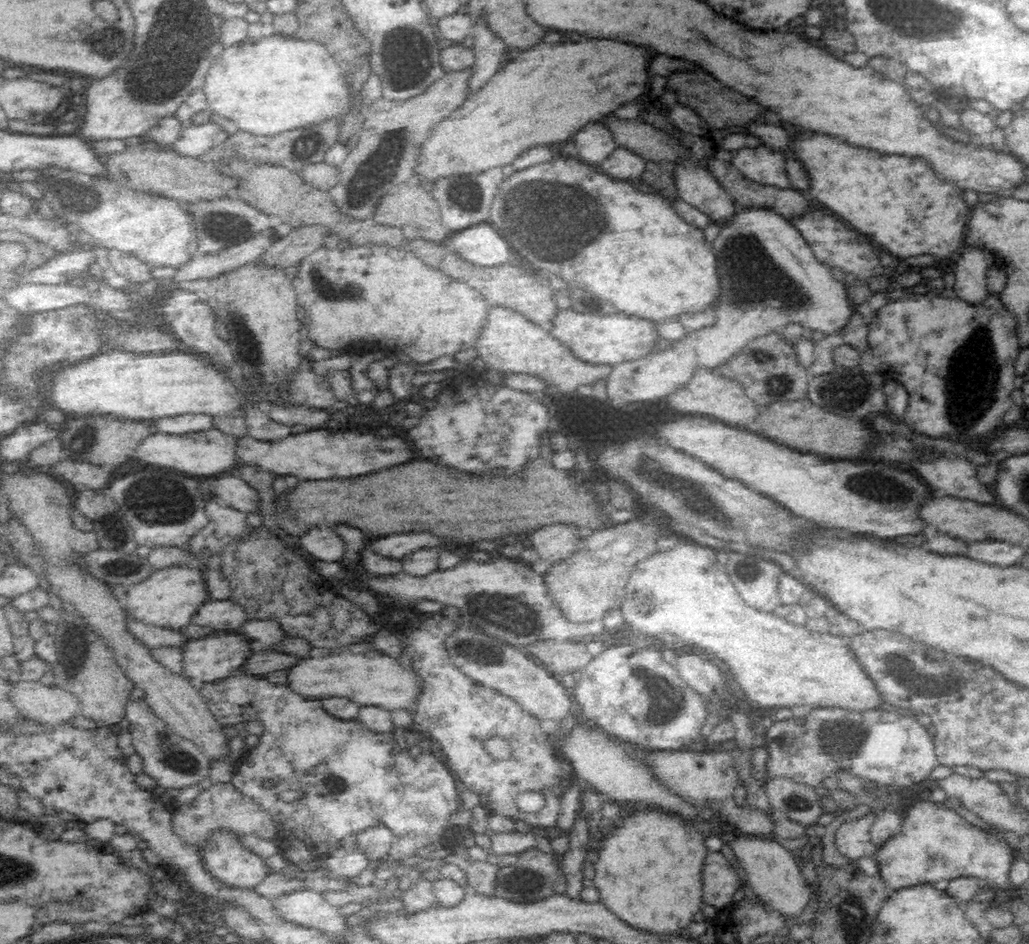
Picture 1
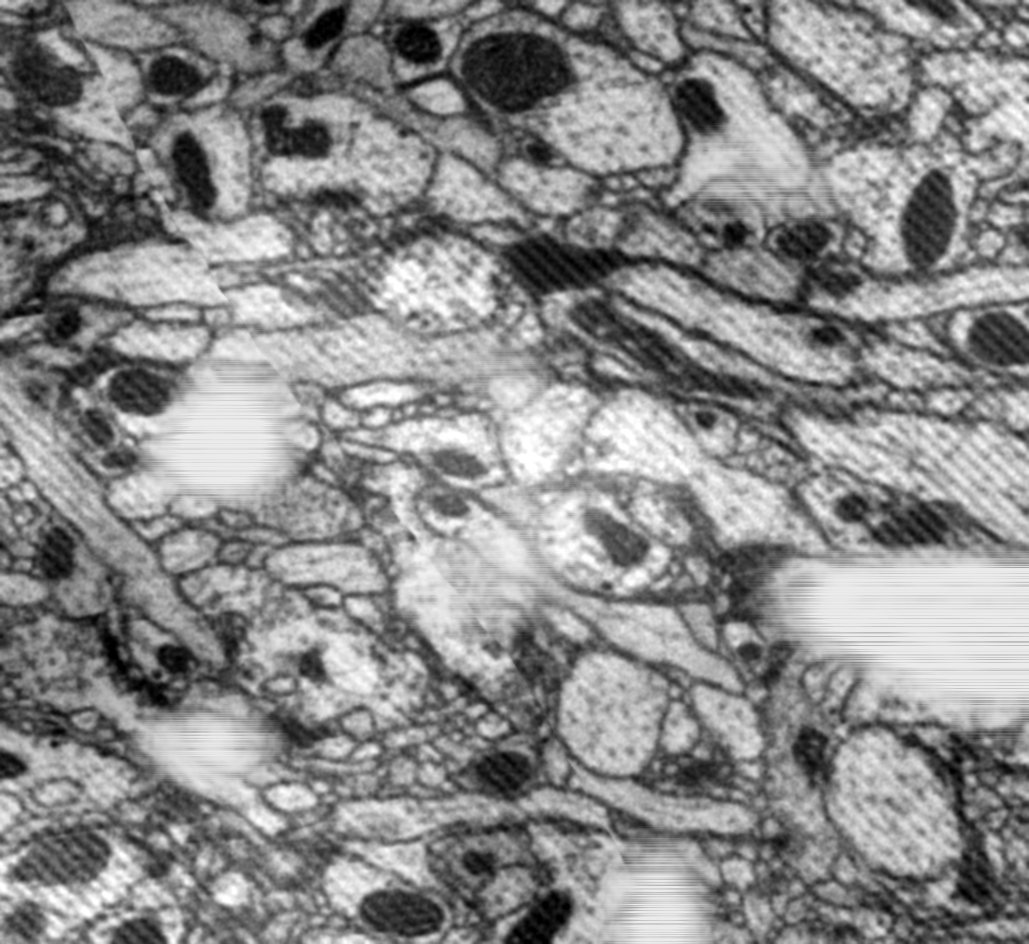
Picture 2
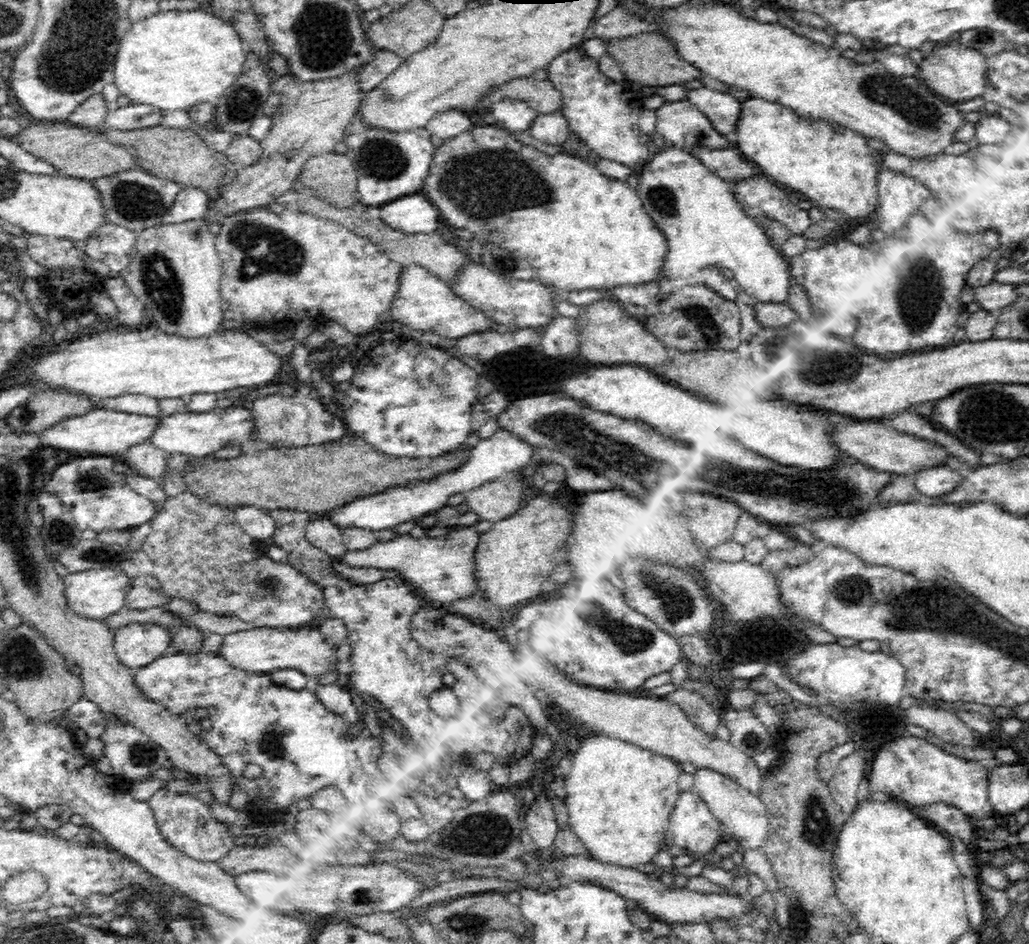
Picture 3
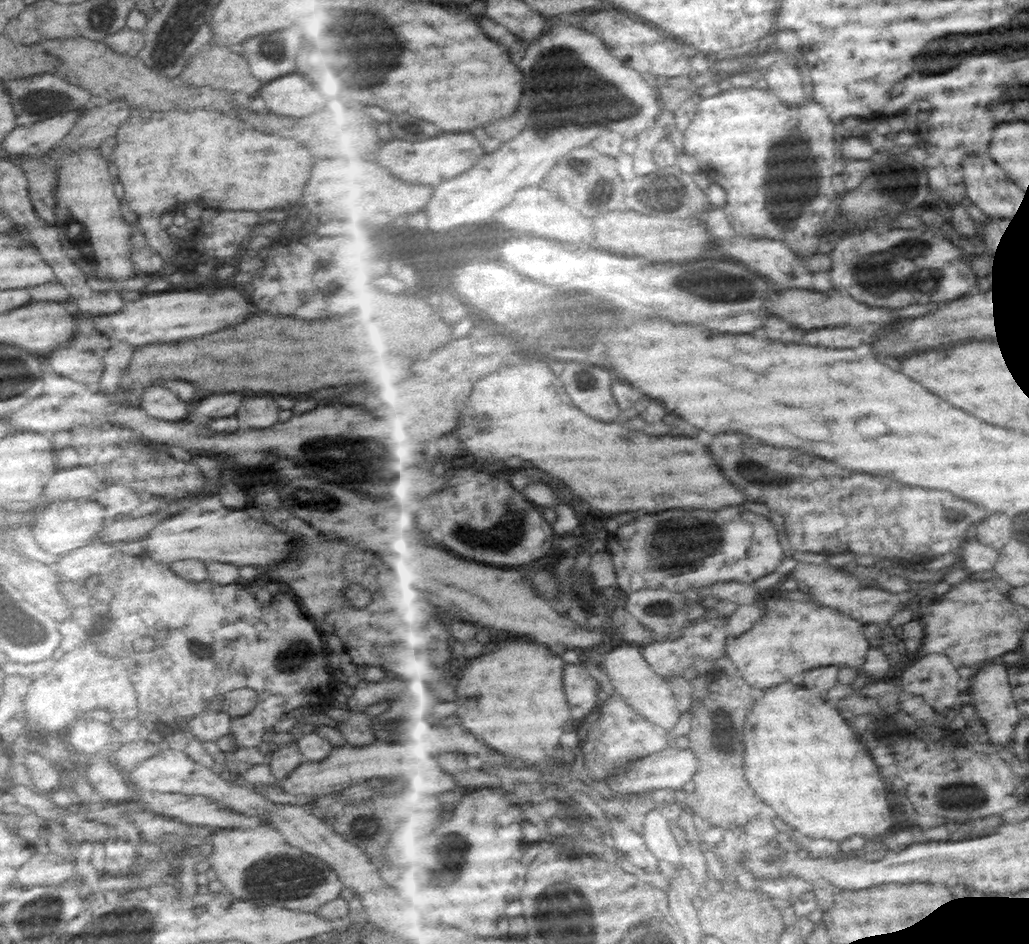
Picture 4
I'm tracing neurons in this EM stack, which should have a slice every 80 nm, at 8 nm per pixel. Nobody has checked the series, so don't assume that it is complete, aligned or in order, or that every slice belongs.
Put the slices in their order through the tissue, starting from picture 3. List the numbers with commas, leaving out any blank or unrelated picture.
3, 2, 1, 4

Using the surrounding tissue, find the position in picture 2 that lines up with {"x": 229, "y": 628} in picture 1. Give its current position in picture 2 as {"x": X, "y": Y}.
{"x": 210, "y": 518}

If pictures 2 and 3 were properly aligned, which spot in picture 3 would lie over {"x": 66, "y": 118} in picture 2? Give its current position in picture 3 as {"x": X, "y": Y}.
{"x": 10, "y": 215}

